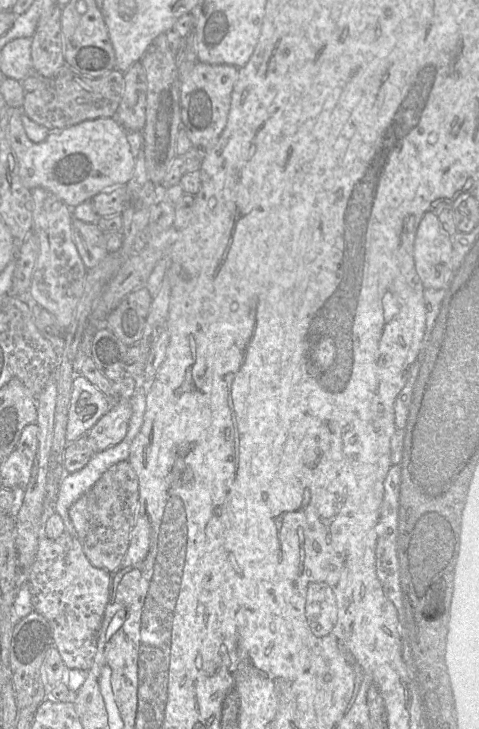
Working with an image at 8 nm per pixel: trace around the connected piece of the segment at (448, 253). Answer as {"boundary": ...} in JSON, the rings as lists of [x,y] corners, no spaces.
{"boundary":[[[426,212],[421,218],[414,240],[414,263],[425,289],[439,289],[446,285],[452,273],[453,246],[450,236],[442,228],[435,212]]]}

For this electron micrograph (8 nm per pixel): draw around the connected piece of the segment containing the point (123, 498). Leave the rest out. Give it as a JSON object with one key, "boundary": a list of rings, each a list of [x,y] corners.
{"boundary":[[[120,461],[104,472],[86,494],[89,518],[82,550],[94,567],[112,573],[120,566],[130,543],[138,511],[138,477],[129,461]]]}

